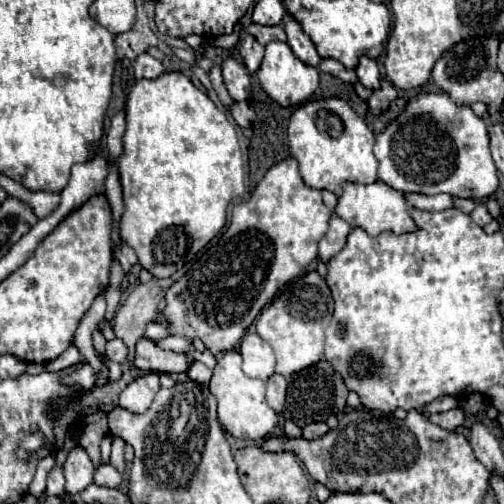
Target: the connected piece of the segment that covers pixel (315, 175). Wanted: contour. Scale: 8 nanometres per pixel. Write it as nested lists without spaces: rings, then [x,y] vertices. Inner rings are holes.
[[[337,97],[307,101],[297,107],[287,127],[291,155],[299,163],[303,183],[311,189],[327,189],[337,197],[343,193],[343,185],[353,183],[375,183],[379,161],[373,155],[375,135],[365,121]]]

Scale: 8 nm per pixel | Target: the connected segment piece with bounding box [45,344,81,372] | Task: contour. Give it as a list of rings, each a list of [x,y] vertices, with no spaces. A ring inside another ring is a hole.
[[[73,344],[55,360],[47,363],[45,370],[48,372],[58,372],[78,363],[80,360],[81,354],[79,353],[77,347]]]

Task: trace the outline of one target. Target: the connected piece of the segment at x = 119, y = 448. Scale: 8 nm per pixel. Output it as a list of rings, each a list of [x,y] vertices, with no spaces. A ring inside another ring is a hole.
[[[115,437],[115,439],[113,439],[113,449],[111,449],[111,465],[113,465],[119,473],[123,473],[123,471],[125,471],[123,447],[125,447],[125,443],[123,443],[119,437]]]

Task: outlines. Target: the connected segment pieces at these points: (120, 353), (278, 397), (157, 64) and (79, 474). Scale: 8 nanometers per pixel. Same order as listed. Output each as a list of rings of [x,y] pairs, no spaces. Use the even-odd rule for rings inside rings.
[[[113,339],[107,343],[107,359],[117,361],[117,363],[125,363],[127,355],[129,355],[129,349],[121,339]]]
[[[273,375],[267,381],[267,403],[275,413],[283,413],[285,411],[285,391],[287,391],[287,383],[283,379],[283,375]]]
[[[141,53],[133,61],[133,69],[135,69],[135,79],[157,79],[163,73],[161,61],[153,59],[149,53]]]
[[[75,447],[67,455],[63,471],[65,471],[65,479],[67,479],[65,495],[77,495],[93,483],[93,471],[95,469],[91,465],[89,455],[81,447]]]

